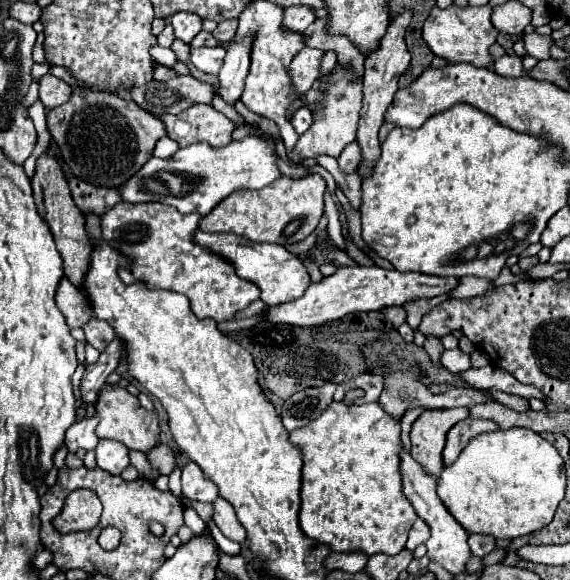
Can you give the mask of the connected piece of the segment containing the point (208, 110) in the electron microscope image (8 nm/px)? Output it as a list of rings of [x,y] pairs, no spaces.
[[[196,103],[180,115],[162,115],[160,119],[168,129],[168,137],[182,147],[200,141],[206,141],[212,147],[224,147],[232,141],[232,131],[236,129],[232,119],[206,103]]]

